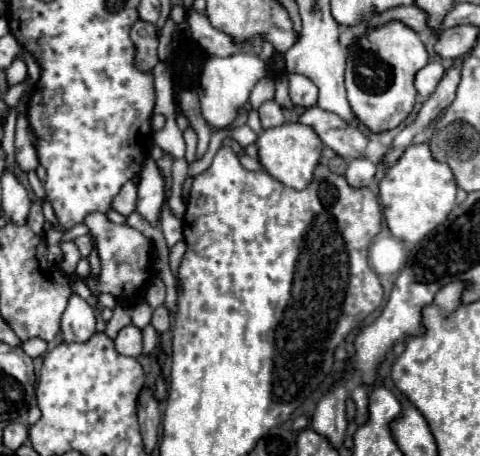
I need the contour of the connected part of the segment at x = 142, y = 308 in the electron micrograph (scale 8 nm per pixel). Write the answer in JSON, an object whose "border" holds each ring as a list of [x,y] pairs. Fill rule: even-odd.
{"border":[[[142,302],[142,304],[138,304],[138,306],[134,308],[132,324],[138,326],[138,328],[144,328],[144,326],[150,322],[150,318],[152,318],[152,308],[150,308],[146,302]]]}

